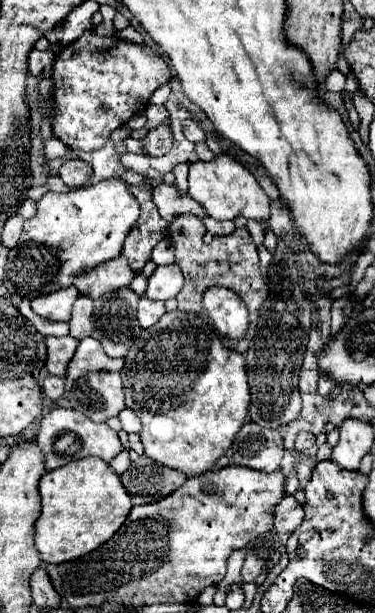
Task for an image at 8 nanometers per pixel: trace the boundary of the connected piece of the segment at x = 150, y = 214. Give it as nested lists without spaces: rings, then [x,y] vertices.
[[[144,178],[142,186],[130,186],[130,194],[140,204],[140,218],[128,232],[124,240],[122,254],[128,258],[130,268],[134,272],[140,272],[146,262],[150,260],[152,248],[164,238],[164,232],[168,232],[168,222],[158,214],[154,202],[152,202],[152,188],[156,188],[158,182],[152,178]]]

